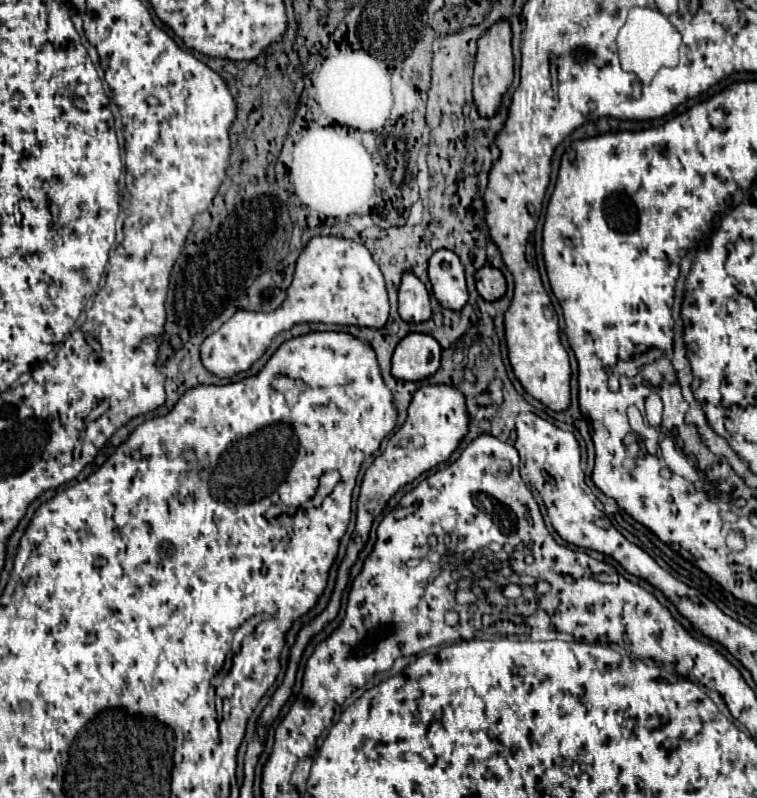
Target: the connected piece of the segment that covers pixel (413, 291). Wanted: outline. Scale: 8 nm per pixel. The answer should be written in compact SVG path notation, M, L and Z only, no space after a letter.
M405 272L399 288L399 316L405 322L425 322L431 318L431 304L425 284L413 274Z

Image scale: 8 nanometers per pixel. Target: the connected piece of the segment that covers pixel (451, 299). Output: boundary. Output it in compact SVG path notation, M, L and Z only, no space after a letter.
M437 250L429 260L429 280L437 302L447 310L461 310L469 292L459 256L451 250Z

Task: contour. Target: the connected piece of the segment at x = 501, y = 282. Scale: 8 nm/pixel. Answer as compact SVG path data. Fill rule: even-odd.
M485 266L485 268L477 270L475 280L477 280L477 290L479 290L479 294L481 294L487 302L499 300L499 298L505 294L505 290L507 290L505 276L503 276L497 268L493 268L493 266Z

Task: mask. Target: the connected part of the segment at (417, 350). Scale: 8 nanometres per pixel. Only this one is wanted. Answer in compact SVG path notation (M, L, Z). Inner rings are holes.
M407 334L393 352L391 372L397 380L419 382L439 370L441 346L427 334Z

